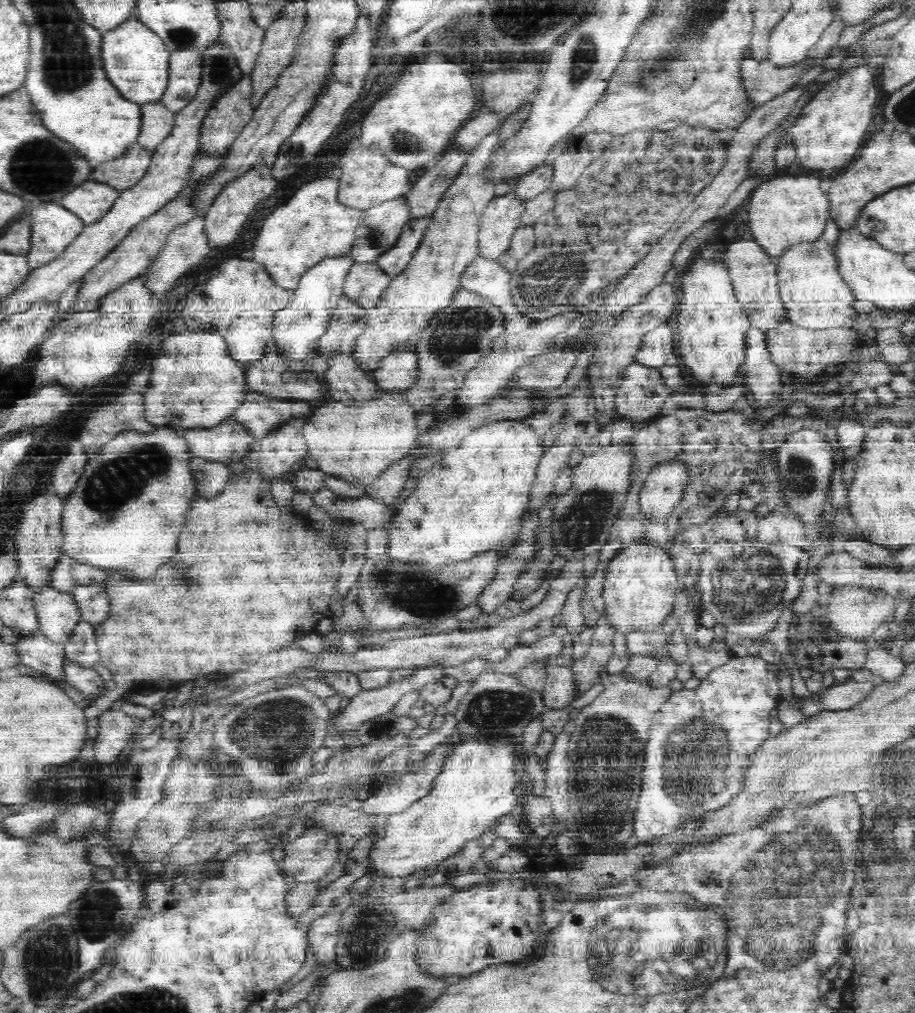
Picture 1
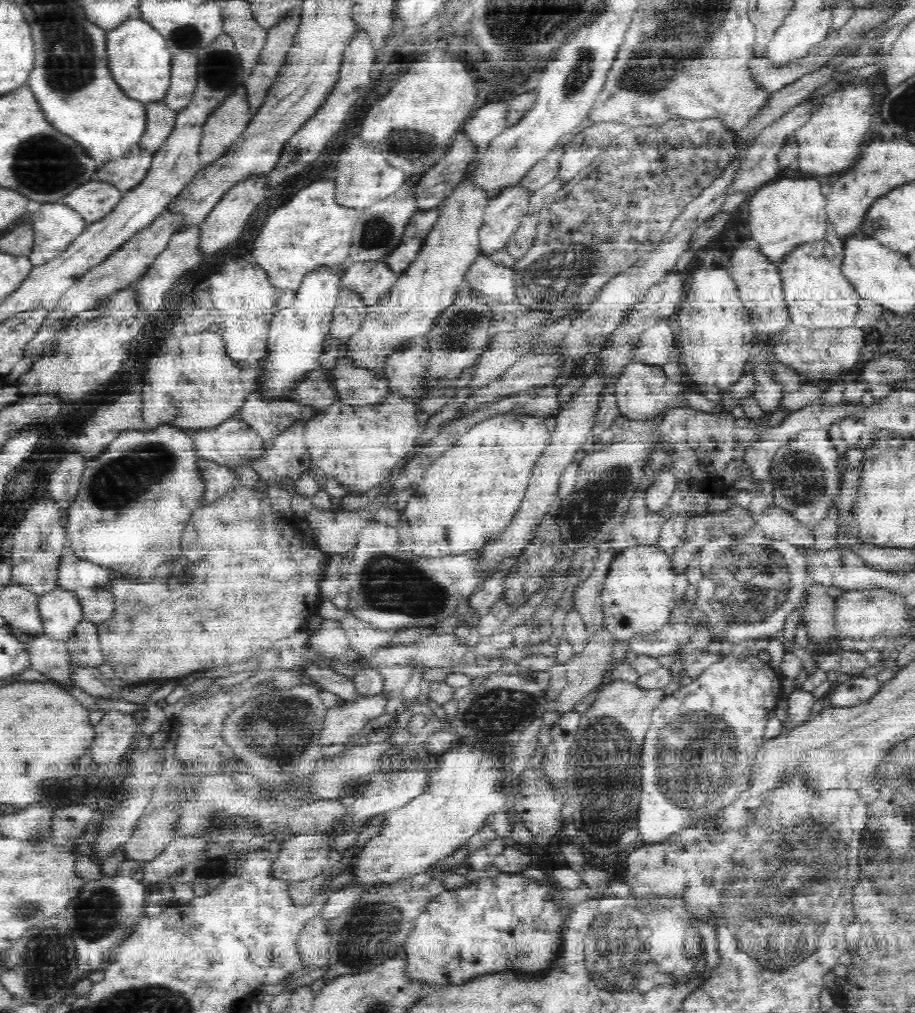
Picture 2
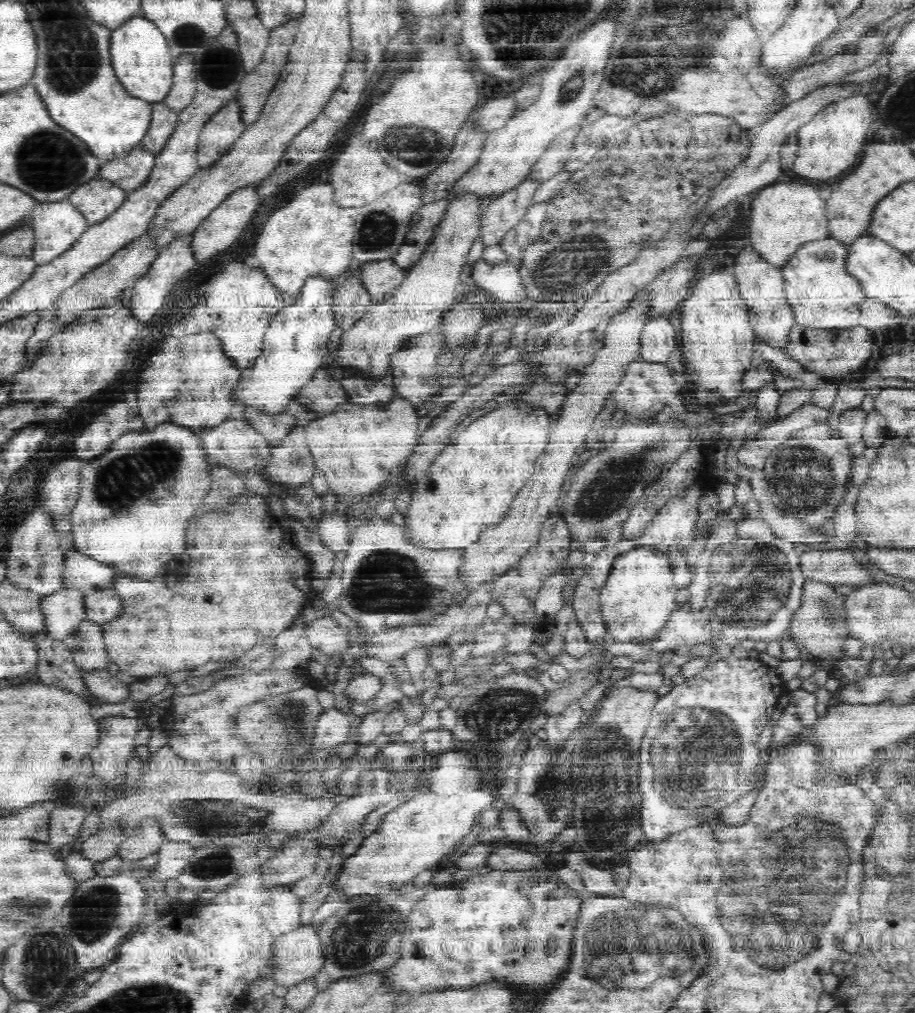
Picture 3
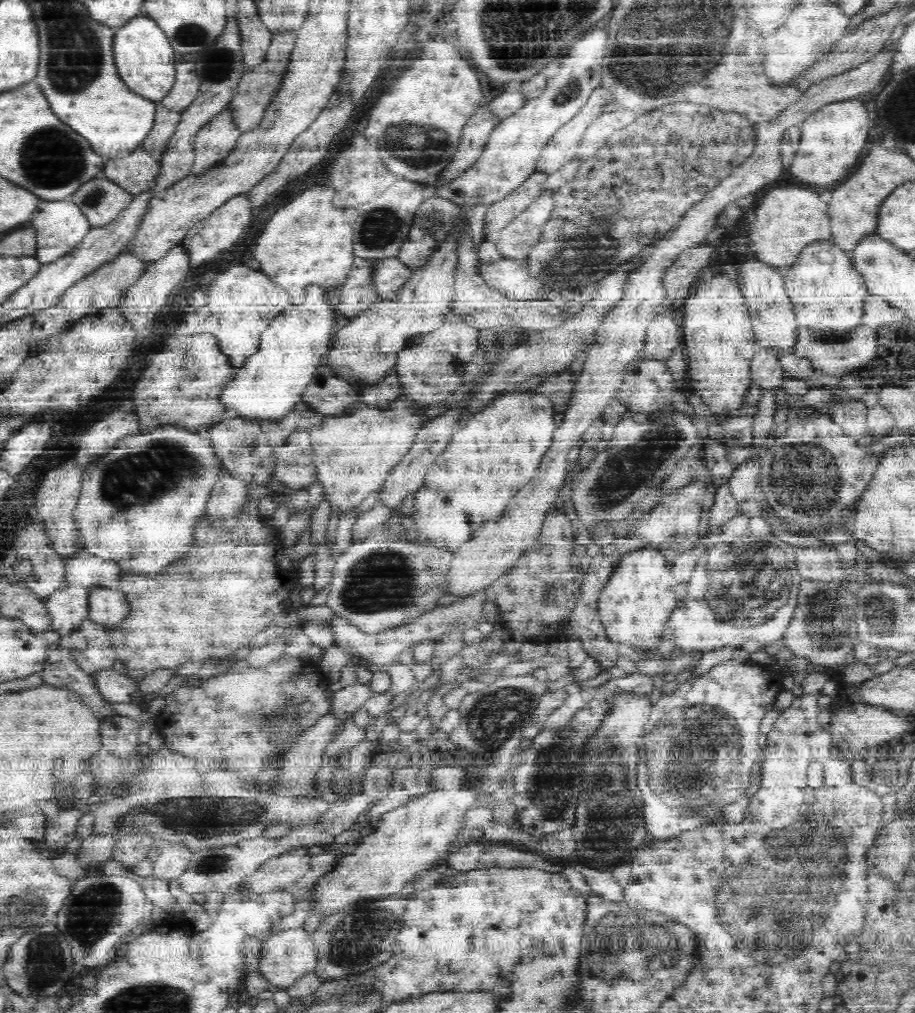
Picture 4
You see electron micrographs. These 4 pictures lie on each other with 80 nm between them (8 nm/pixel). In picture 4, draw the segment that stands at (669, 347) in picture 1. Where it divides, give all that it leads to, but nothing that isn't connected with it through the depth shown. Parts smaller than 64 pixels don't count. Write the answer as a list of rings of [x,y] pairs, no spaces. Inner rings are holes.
[[[670,314],[658,316],[648,327],[641,356],[666,360],[672,354],[672,348],[680,344],[680,334],[678,323]]]

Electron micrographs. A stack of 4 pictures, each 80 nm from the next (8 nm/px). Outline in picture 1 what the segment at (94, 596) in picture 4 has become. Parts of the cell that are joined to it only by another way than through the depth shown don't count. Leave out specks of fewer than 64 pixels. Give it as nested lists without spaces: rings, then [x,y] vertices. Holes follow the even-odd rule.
[[[94,583],[75,588],[72,592],[84,621],[94,625],[103,623],[110,614],[111,598],[106,592],[105,584]]]

